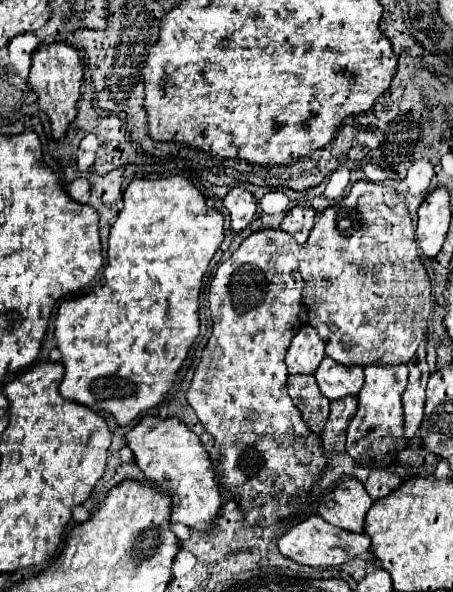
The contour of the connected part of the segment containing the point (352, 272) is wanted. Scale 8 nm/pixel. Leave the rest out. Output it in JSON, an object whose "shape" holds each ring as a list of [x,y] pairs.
{"shape":[[[357,180],[337,204],[317,214],[309,240],[298,254],[305,280],[303,304],[309,308],[309,324],[325,342],[329,358],[357,366],[407,364],[427,334],[431,314],[431,282],[417,254],[417,240],[405,204],[405,196],[391,186]]]}

